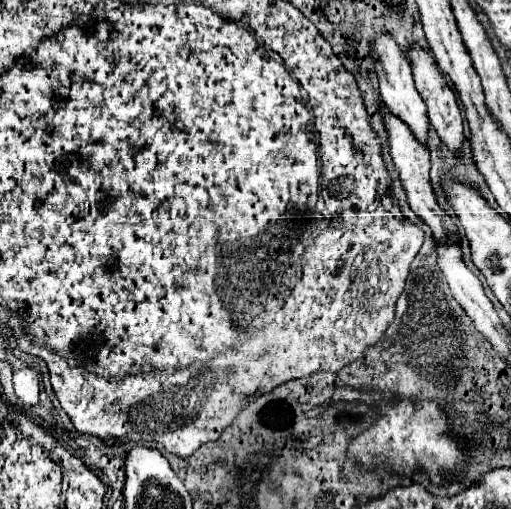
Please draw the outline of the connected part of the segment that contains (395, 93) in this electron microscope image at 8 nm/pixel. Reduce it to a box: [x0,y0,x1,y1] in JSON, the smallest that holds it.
[375,34,429,146]

